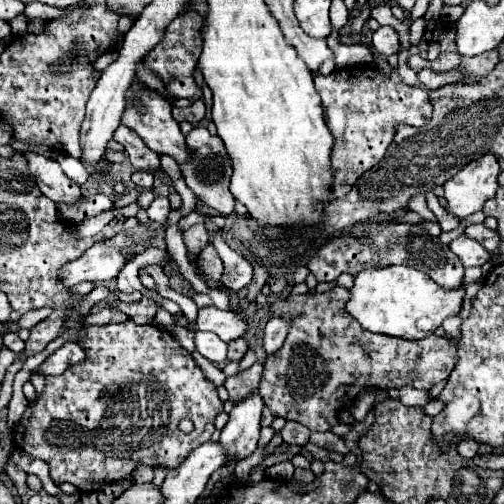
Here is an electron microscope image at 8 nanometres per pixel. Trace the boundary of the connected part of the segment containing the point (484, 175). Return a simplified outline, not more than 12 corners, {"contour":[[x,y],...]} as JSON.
{"contour":[[484,153],[444,183],[446,211],[482,211],[496,197],[500,171]]}

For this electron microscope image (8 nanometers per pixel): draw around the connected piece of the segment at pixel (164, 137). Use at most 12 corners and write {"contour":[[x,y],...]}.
{"contour":[[156,91],[138,93],[146,107],[126,107],[122,123],[158,155],[190,159],[172,105]]}

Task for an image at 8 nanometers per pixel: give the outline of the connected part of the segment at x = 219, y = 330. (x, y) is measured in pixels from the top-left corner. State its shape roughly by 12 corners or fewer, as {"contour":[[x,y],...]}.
{"contour":[[218,307],[200,309],[196,327],[230,343],[248,333],[248,321]]}

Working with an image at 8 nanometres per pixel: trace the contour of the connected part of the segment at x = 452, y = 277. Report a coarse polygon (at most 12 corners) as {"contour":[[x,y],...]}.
{"contour":[[378,213],[310,259],[318,281],[390,265],[456,289],[464,265],[422,225]]}

